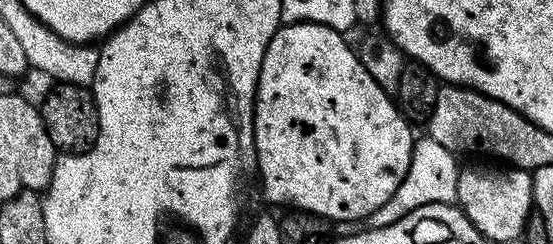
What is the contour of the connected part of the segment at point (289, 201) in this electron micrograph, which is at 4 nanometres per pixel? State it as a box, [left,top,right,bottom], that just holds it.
[254,21,416,223]

